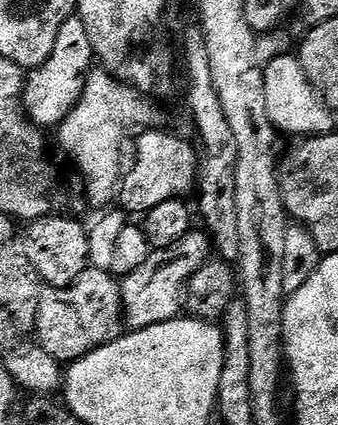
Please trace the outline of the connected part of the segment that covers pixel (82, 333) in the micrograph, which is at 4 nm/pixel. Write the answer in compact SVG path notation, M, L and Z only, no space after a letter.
M88 266L70 287L44 290L39 296L39 312L34 330L39 346L57 360L72 361L88 354L95 347L119 338L119 323L121 327L124 322L119 285L120 280L110 270L102 271Z

